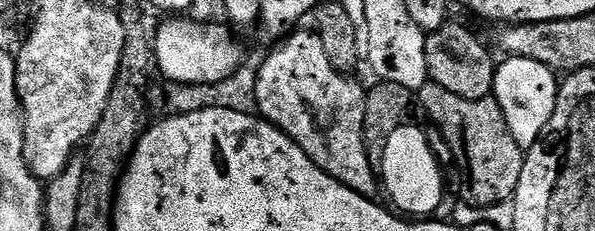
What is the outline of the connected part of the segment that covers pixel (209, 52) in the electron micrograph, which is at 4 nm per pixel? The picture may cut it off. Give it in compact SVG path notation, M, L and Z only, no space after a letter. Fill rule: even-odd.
M190 17L168 20L159 29L158 36L153 36L152 39L156 67L157 70L162 70L162 79L196 86L224 81L229 75L236 73L244 63L242 47L234 40L233 33L235 34L229 26L217 21L198 23ZM194 59L202 59L203 76L194 77Z

